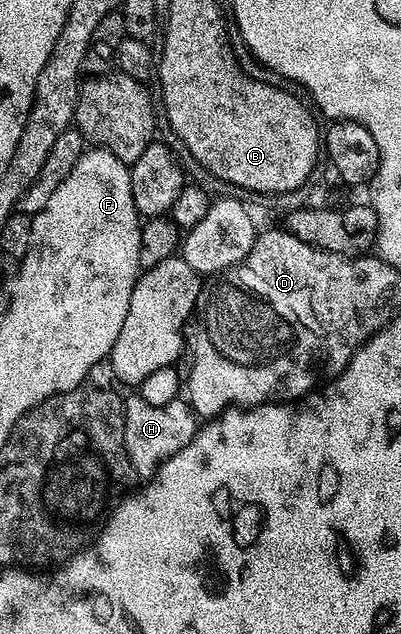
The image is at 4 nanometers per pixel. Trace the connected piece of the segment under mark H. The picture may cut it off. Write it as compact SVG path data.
M139 395L126 396L125 403L125 446L127 455L133 464L134 474L138 478L148 479L156 473L171 455L175 455L196 435L199 428L199 418L189 408L188 400L178 399L163 407L151 407Z

